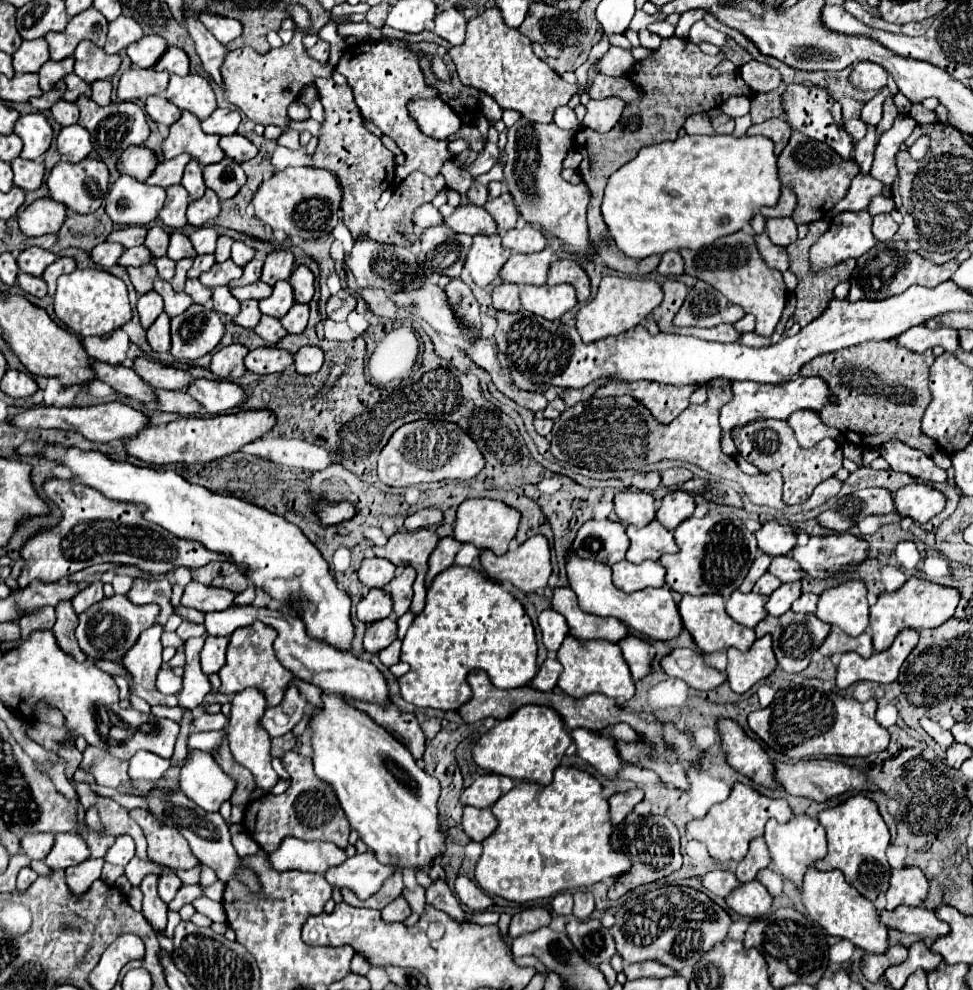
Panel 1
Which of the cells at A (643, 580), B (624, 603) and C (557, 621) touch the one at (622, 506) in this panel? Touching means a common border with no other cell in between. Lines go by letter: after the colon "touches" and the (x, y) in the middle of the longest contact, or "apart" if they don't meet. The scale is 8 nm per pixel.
A: apart
B: apart
C: apart

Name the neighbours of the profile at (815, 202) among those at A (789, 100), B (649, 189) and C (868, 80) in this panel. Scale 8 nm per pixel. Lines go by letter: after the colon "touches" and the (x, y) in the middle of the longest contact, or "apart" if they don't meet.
A: touches (823, 142)
B: touches (778, 171)
C: apart

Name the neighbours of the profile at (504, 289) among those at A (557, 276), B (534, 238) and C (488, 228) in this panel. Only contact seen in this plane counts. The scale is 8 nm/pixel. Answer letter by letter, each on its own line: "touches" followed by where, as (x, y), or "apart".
A: apart
B: apart
C: apart

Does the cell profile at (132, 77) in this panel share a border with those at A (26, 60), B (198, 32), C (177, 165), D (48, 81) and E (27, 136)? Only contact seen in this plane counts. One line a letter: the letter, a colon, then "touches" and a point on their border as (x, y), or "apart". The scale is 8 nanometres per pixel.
A: apart
B: apart
C: apart
D: apart
E: apart

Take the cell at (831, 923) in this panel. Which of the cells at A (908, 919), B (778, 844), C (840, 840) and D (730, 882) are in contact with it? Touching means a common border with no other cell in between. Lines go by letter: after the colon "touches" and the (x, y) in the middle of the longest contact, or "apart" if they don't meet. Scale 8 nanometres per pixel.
A: touches (880, 920)
B: touches (803, 875)
C: touches (845, 880)
D: apart

